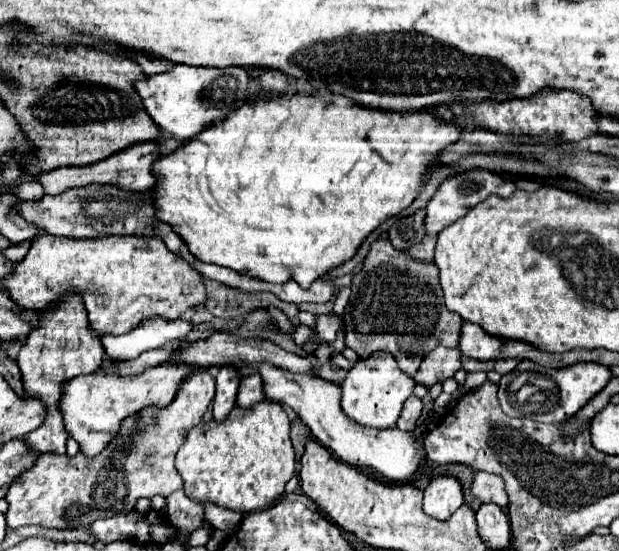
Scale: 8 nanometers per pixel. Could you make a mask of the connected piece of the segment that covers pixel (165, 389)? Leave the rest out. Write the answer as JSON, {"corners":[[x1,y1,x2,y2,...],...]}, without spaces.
{"corners":[[160,363,152,369,146,369,142,375,134,377,118,377,118,375,106,375,102,371,80,375,76,379,70,379,62,383,62,395,58,409,64,417,64,427,70,437,74,437,80,445,80,449,94,457,108,445,116,429,120,427,120,421,132,413,138,413,142,407,148,405,168,405,176,389,180,387,180,381,184,377,190,377,196,371,194,365,178,365,178,363]]}

